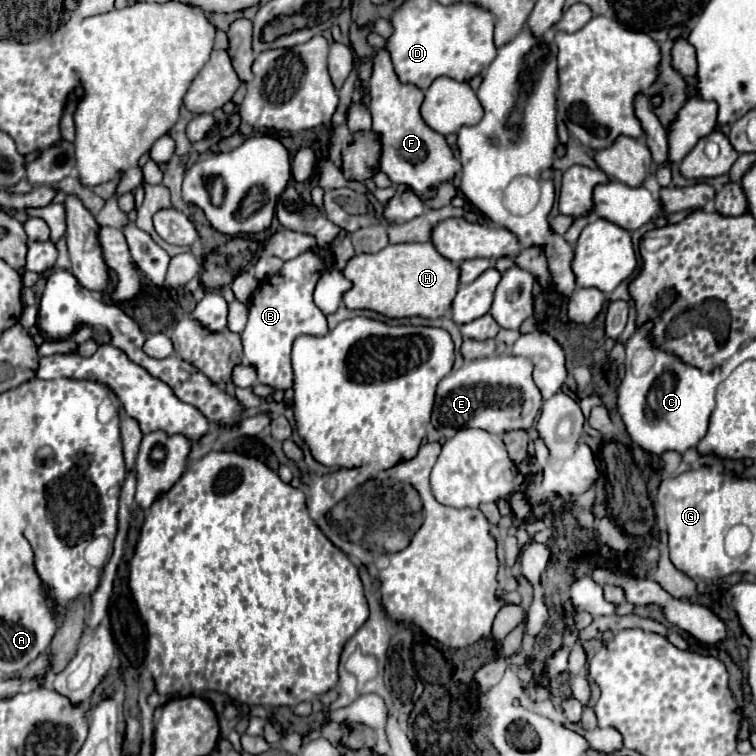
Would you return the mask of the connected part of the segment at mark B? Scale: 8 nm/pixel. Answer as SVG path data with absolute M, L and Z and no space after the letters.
M305 252L293 260L287 260L277 276L271 276L261 284L261 294L257 294L249 306L249 320L241 332L243 340L243 362L255 364L259 382L269 384L279 390L293 388L293 366L291 366L291 346L299 336L325 336L329 332L325 314L313 302L313 288L325 268L325 258L319 252Z

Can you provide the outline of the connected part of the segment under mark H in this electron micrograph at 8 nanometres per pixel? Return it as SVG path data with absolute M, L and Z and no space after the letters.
M431 242L389 244L375 254L355 254L343 268L351 288L343 294L349 310L373 310L391 318L437 318L449 308L459 286L459 268L443 258Z

